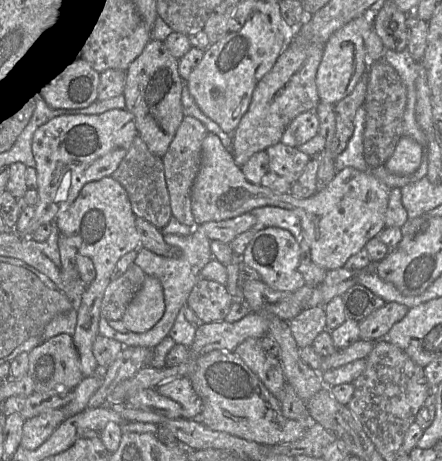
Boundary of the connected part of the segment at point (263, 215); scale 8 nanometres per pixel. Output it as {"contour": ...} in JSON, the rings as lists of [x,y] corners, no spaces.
{"contour":[[[263,206],[255,208],[250,213],[256,217],[256,223],[251,229],[254,232],[269,227],[282,228],[288,230],[300,243],[301,221],[293,211],[275,206]]]}

